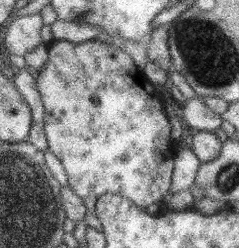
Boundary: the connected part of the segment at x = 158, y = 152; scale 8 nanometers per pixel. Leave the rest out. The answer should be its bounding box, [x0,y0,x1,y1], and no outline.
[36,39,177,230]

